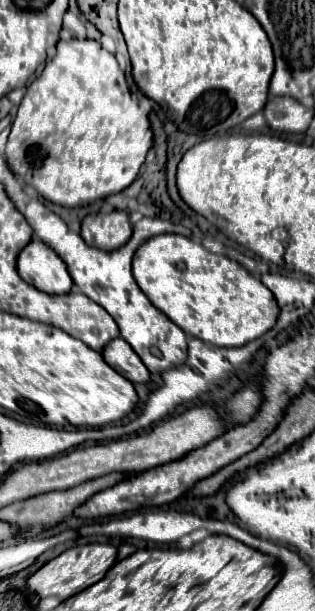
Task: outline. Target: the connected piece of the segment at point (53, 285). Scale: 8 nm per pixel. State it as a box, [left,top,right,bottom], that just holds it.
[18,238,72,294]

